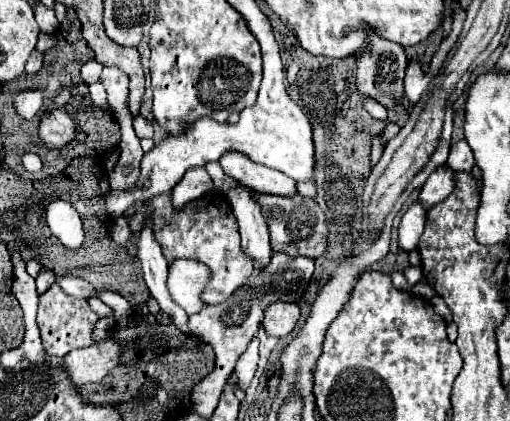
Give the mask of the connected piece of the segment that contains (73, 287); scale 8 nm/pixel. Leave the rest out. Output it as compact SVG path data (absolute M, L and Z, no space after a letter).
M58 276L56 278L56 284L70 296L76 296L76 298L88 298L94 294L94 286L88 284L86 280L82 278L76 278L76 276Z

